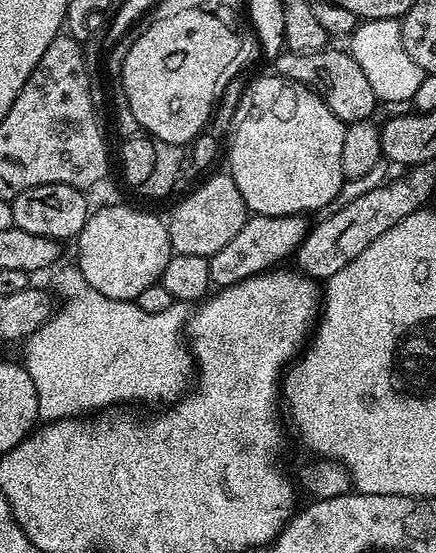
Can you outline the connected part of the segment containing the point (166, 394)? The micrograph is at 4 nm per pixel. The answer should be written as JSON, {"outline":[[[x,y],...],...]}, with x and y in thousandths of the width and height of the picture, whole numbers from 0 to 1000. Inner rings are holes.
{"outline":[[[183,488],[149,490],[140,497],[140,533],[149,539],[149,550],[133,553],[122,564],[122,571],[103,582],[80,602],[71,602],[67,611],[55,615],[57,649],[53,662],[69,676],[80,693],[80,705],[87,712],[92,756],[103,761],[124,758],[172,758],[202,752],[206,747],[229,747],[261,732],[305,732],[296,729],[369,729],[360,732],[394,732],[436,705],[438,687],[447,678],[447,658],[436,629],[429,626],[429,613],[420,600],[427,597],[438,568],[436,557],[427,550],[399,544],[392,559],[381,559],[376,566],[335,566],[330,559],[319,559],[310,544],[294,541],[257,541],[236,537],[216,519],[186,499]]]}

